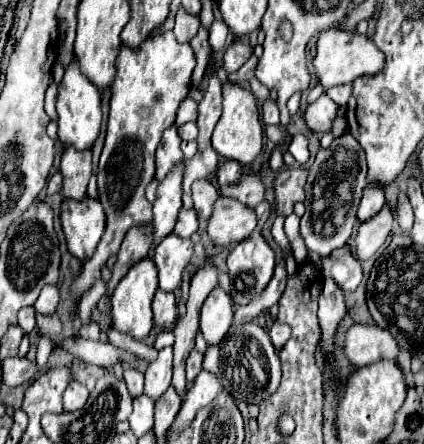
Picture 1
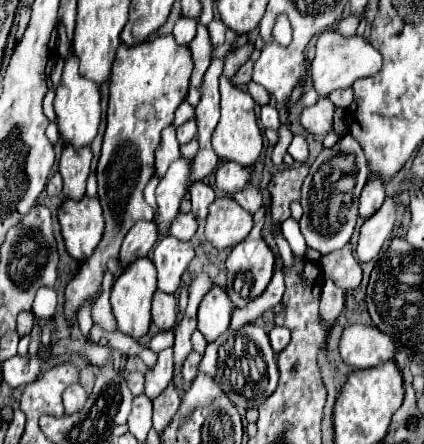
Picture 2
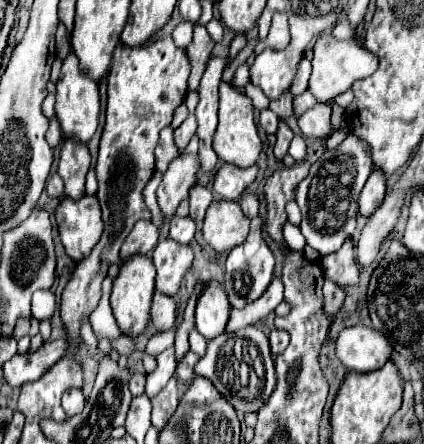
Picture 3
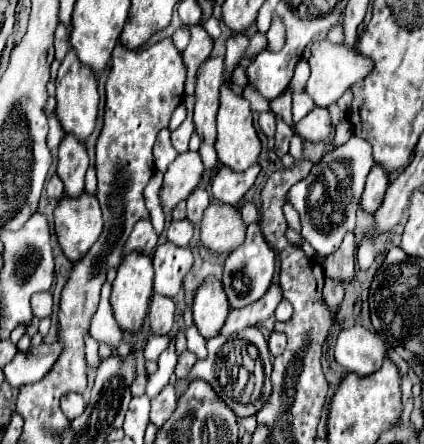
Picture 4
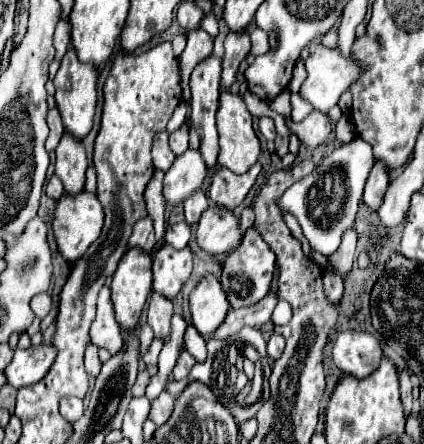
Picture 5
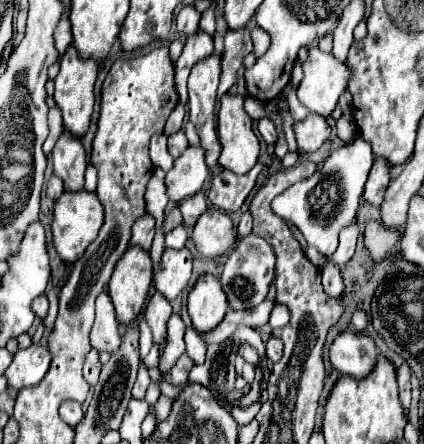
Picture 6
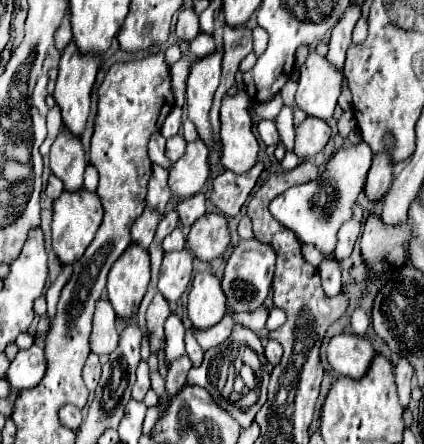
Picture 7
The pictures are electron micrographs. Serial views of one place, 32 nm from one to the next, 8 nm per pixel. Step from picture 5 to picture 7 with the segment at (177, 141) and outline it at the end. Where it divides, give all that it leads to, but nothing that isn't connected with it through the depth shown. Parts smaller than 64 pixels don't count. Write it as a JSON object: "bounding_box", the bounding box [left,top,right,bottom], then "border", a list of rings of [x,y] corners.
{"bounding_box":[166,136,186,164],"border":[[[174,136],[168,140],[166,156],[168,156],[170,164],[176,164],[176,160],[180,160],[180,156],[184,154],[184,148],[186,148],[186,140],[182,136]]]}

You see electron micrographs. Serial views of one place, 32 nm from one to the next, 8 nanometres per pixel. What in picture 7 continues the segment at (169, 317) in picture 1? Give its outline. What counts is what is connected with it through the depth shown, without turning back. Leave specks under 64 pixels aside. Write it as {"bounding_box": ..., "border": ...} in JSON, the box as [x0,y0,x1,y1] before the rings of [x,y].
{"bounding_box":[146,294,170,354],"border":[[[156,294],[146,312],[146,328],[150,338],[150,354],[164,352],[164,322],[170,314],[170,306],[162,294]]]}

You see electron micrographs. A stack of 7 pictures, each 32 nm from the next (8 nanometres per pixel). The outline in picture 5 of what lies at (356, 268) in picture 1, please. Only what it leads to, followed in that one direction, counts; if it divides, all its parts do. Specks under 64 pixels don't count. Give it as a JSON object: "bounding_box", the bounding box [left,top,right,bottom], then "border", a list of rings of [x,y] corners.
{"bounding_box":[328,228,356,274],"border":[[[348,228],[348,232],[344,232],[340,248],[328,256],[328,268],[334,268],[340,274],[346,274],[354,262],[354,254],[356,254],[356,228]]]}

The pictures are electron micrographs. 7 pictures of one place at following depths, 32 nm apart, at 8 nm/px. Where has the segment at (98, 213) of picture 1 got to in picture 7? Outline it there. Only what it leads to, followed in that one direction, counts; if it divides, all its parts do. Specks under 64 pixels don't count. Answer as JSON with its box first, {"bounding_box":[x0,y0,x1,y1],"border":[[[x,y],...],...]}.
{"bounding_box":[52,188,102,264],"border":[[[84,188],[76,192],[64,190],[54,200],[54,220],[52,220],[52,250],[56,252],[58,260],[62,264],[74,264],[76,260],[80,260],[82,252],[94,240],[100,222],[102,222],[102,204],[96,192],[88,192]]]}

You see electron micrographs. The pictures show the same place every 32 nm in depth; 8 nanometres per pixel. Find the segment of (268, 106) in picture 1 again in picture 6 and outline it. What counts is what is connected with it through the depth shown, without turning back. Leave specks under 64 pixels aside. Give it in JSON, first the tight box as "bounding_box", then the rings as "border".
{"bounding_box":[258,118,278,144],"border":[[[262,118],[258,122],[258,132],[262,134],[262,138],[266,140],[266,144],[274,144],[278,140],[278,132],[276,132],[276,126],[270,118]]]}

